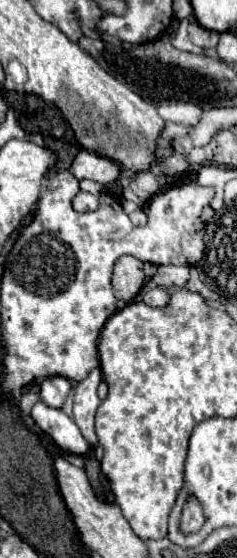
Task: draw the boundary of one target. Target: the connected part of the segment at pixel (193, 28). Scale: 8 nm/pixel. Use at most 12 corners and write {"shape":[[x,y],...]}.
{"shape":[[191,21],[189,39],[199,47],[217,47],[219,33]]}

